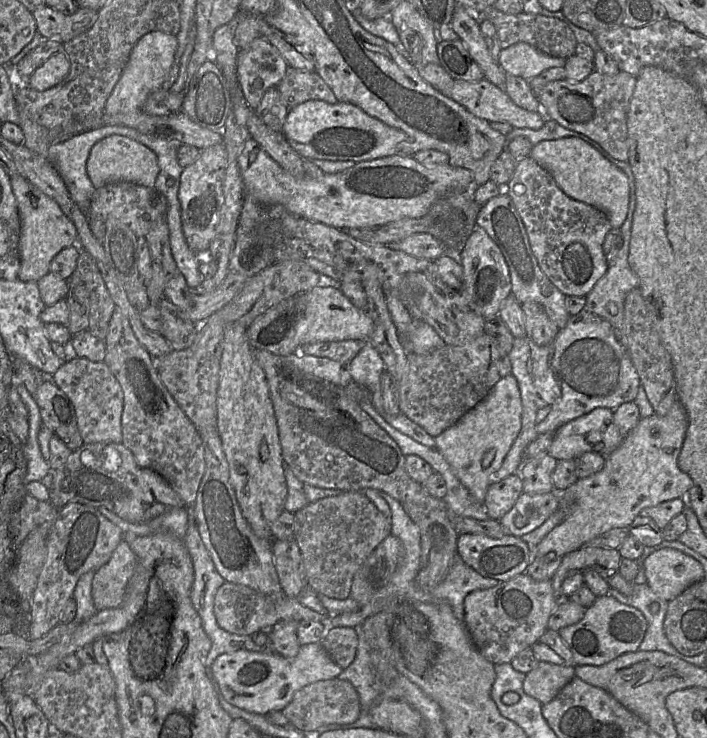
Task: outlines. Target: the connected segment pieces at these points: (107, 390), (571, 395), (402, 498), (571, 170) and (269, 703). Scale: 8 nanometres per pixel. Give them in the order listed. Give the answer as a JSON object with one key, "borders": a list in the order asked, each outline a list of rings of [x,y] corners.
{"borders":[[[[70,357],[51,376],[51,381],[60,388],[72,402],[77,427],[84,444],[96,442],[122,443],[123,390],[108,366],[87,358]]],[[[622,240],[622,247],[617,252],[614,263],[609,265],[606,273],[585,296],[583,309],[577,315],[569,317],[566,325],[560,329],[550,344],[539,346],[526,336],[514,338],[508,357],[511,363],[511,375],[517,381],[521,396],[521,429],[501,467],[492,474],[491,483],[518,473],[524,463],[526,447],[538,436],[547,432],[555,432],[560,426],[589,413],[593,409],[608,408],[614,411],[621,404],[634,401],[639,408],[640,418],[654,414],[652,405],[640,384],[638,373],[620,341],[625,298],[631,290],[639,285],[638,277],[628,264],[628,254],[629,243],[623,243]]],[[[254,350],[254,357],[263,369],[269,387],[283,461],[301,482],[340,491],[373,488],[386,493],[401,504],[414,503],[420,507],[443,510],[458,534],[483,534],[491,538],[501,538],[507,533],[497,520],[490,518],[477,520],[456,515],[447,508],[443,499],[431,496],[422,484],[410,478],[405,469],[405,456],[397,443],[362,409],[358,402],[346,394],[344,387],[300,370],[286,357],[262,350]]],[[[562,137],[538,142],[532,146],[528,157],[553,177],[567,196],[603,211],[610,222],[610,231],[620,229],[629,212],[628,178],[599,151],[579,138]]],[[[321,643],[301,646],[298,654],[292,658],[276,652],[240,650],[226,653],[218,656],[209,669],[210,676],[225,701],[245,711],[262,715],[282,711],[299,689],[314,682],[335,679],[342,671]]]]}

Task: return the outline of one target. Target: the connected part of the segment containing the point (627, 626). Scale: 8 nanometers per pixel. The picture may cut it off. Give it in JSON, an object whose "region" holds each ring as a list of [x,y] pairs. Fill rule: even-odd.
{"region":[[[610,595],[597,597],[576,624],[561,628],[558,632],[570,649],[577,666],[603,665],[621,654],[639,650],[647,629],[647,622],[638,609],[620,603]]]}

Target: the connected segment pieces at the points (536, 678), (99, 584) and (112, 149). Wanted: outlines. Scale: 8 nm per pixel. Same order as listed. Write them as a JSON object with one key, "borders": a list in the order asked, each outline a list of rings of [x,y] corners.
{"borders":[[[[539,662],[537,667],[526,674],[523,682],[524,692],[538,700],[542,705],[552,701],[575,676],[575,667]]],[[[126,539],[118,544],[111,558],[95,571],[91,594],[98,611],[118,607],[137,566],[136,554]]],[[[109,135],[93,145],[86,163],[86,171],[94,189],[115,182],[132,182],[154,187],[159,173],[157,155],[143,144],[123,135]]]]}

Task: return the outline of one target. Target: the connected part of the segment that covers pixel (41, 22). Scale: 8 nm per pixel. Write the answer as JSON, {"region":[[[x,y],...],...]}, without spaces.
{"region":[[[46,4],[37,7],[32,14],[39,35],[63,44],[89,30],[98,17],[98,11],[90,8],[79,8],[74,14],[65,15]]]}

